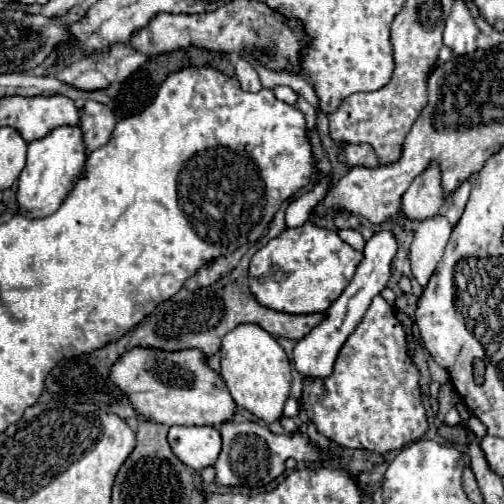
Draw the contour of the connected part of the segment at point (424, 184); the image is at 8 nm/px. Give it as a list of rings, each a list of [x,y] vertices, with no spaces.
[[[431,164],[421,176],[413,180],[409,190],[403,194],[401,208],[409,220],[425,220],[439,212],[439,208],[447,202],[441,188],[439,166]]]

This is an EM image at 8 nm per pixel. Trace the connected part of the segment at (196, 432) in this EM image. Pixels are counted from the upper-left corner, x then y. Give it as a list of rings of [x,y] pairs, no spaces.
[[[171,426],[169,444],[183,464],[199,472],[215,466],[221,452],[221,434],[215,426]]]

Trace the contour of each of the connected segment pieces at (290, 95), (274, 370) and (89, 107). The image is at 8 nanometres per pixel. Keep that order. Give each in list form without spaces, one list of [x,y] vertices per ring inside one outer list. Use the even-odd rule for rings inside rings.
[[[275,86],[275,88],[273,88],[273,94],[275,94],[279,100],[287,102],[287,104],[295,104],[295,100],[297,100],[297,94],[295,94],[291,88],[287,88],[287,86]]]
[[[241,324],[227,332],[221,344],[221,378],[239,408],[249,410],[265,424],[281,418],[285,400],[291,392],[291,362],[269,332],[257,324]]]
[[[87,100],[81,108],[81,128],[87,140],[87,152],[101,148],[109,140],[115,124],[115,114],[107,104]]]

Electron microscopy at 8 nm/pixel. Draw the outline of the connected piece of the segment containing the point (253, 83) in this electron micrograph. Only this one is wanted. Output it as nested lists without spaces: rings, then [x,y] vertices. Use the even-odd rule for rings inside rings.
[[[241,58],[235,64],[235,76],[241,82],[241,88],[247,90],[247,92],[259,92],[263,88],[261,80],[259,80],[259,74],[255,72],[255,68],[245,58]]]

